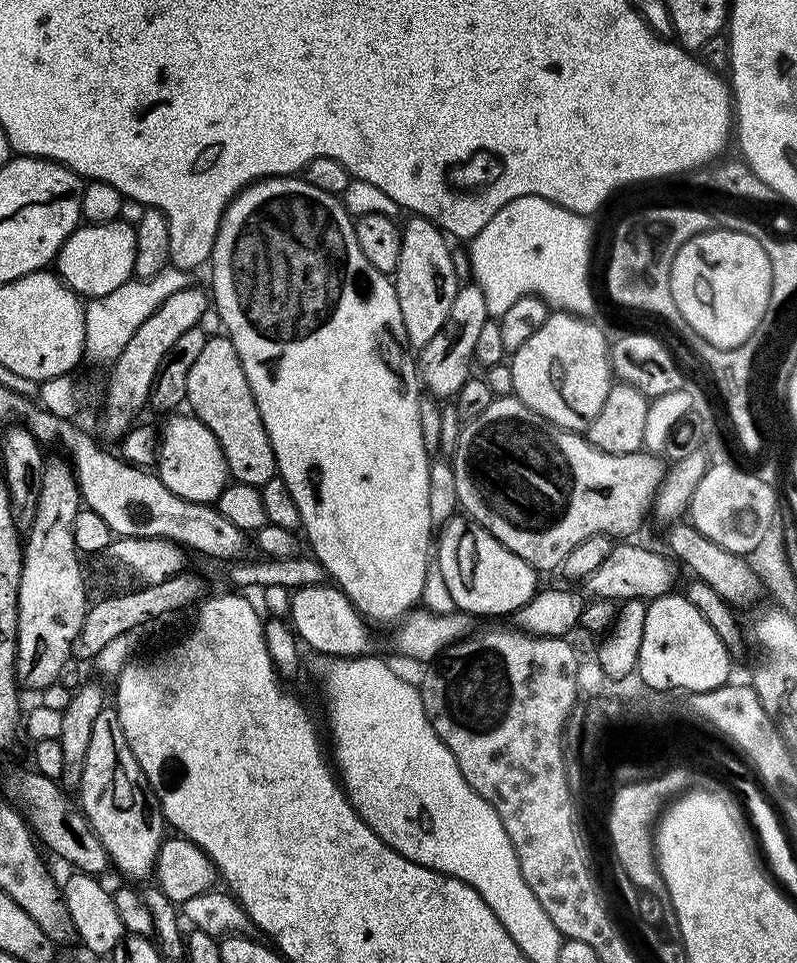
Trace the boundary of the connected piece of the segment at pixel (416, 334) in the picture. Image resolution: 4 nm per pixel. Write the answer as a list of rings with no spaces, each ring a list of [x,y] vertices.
[[[412,216],[402,224],[402,252],[398,254],[398,266],[394,283],[398,294],[398,306],[402,310],[402,322],[406,326],[406,338],[413,349],[419,350],[442,330],[450,306],[454,306],[454,294],[458,287],[456,264],[445,233],[435,224],[420,216]]]

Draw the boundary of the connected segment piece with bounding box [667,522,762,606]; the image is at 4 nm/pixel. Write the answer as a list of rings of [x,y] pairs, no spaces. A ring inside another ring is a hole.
[[[688,522],[673,523],[667,530],[669,530],[667,551],[681,565],[684,563],[693,572],[691,575],[695,579],[706,582],[706,586],[712,587],[727,604],[733,606],[752,604],[760,594],[762,596],[760,580],[743,555],[731,553],[709,538],[701,536],[700,532]]]

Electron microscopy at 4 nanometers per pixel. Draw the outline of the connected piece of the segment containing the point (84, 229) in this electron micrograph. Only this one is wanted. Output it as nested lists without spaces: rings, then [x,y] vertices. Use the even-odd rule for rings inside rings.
[[[112,220],[109,224],[85,223],[66,238],[54,261],[55,271],[69,288],[81,298],[93,298],[117,290],[134,276],[134,254],[136,253],[136,229],[123,220]]]

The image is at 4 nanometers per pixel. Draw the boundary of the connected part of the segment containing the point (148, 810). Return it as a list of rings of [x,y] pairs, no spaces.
[[[106,706],[95,716],[94,726],[91,727],[91,736],[88,739],[87,753],[84,755],[82,774],[78,781],[80,787],[79,807],[82,809],[89,826],[101,840],[106,854],[111,860],[111,867],[120,871],[122,875],[132,880],[144,880],[153,875],[158,858],[158,850],[166,839],[166,821],[164,812],[152,792],[146,774],[138,766],[133,751],[122,734],[121,722],[115,707]]]

